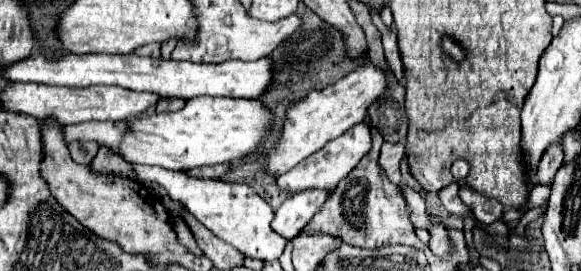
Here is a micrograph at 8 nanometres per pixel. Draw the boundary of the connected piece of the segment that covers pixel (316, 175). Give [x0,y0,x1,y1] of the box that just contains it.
[277,121,371,195]

